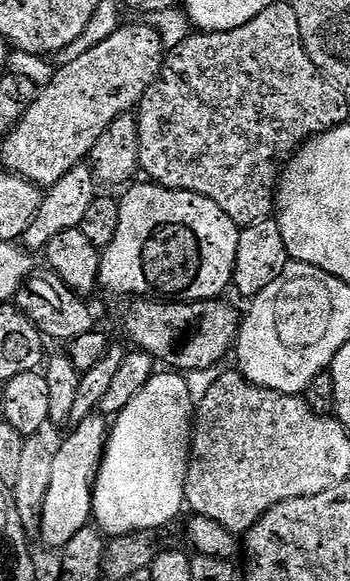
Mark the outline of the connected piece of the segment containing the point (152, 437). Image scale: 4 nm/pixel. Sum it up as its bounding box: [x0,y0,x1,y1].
[93,373,196,536]

